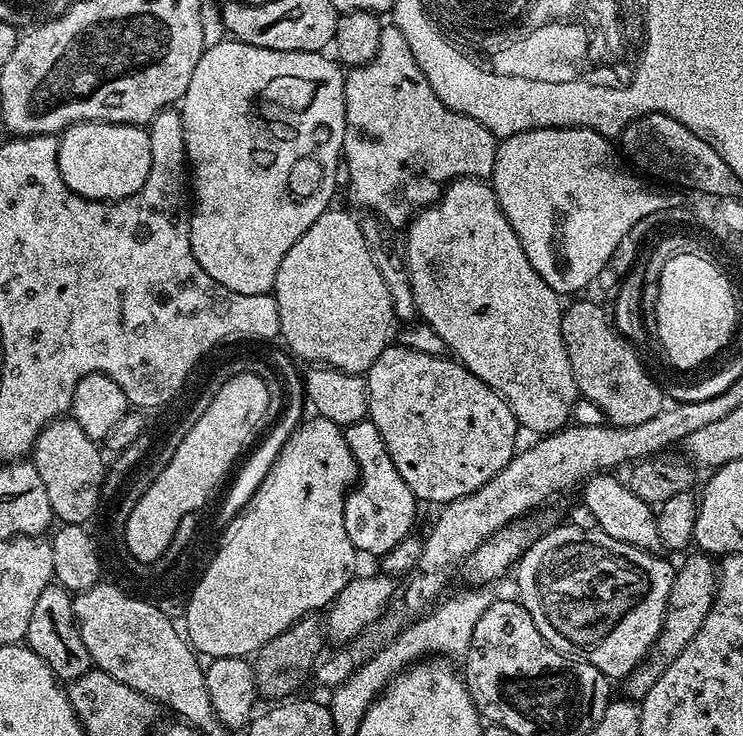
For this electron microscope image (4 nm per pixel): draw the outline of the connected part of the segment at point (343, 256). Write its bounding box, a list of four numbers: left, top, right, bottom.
[274,212,394,373]

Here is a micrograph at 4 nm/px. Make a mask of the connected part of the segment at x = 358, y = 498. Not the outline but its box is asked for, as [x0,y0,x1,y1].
[344,420,418,558]

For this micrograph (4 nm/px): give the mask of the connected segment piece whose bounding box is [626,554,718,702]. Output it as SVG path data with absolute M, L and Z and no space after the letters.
M695 555L686 557L684 565L675 569L662 630L645 660L626 677L626 684L628 684L626 696L633 702L644 699L644 695L650 690L650 686L654 686L654 682L658 682L658 678L666 670L666 666L670 666L670 662L674 662L674 658L678 658L678 654L682 654L682 650L686 650L686 646L694 638L694 634L698 634L698 630L702 630L702 622L706 622L706 614L710 614L718 587L718 568L711 555Z

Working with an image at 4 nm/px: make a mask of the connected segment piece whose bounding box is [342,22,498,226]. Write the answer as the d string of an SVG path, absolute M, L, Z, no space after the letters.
M388 22L381 27L378 50L371 62L347 69L344 77L342 160L346 172L348 168L348 196L360 210L376 213L393 226L407 225L417 210L439 201L442 189L449 182L487 177L496 161L497 147L497 137L485 124L456 111L428 85L416 61L416 53L395 24Z

